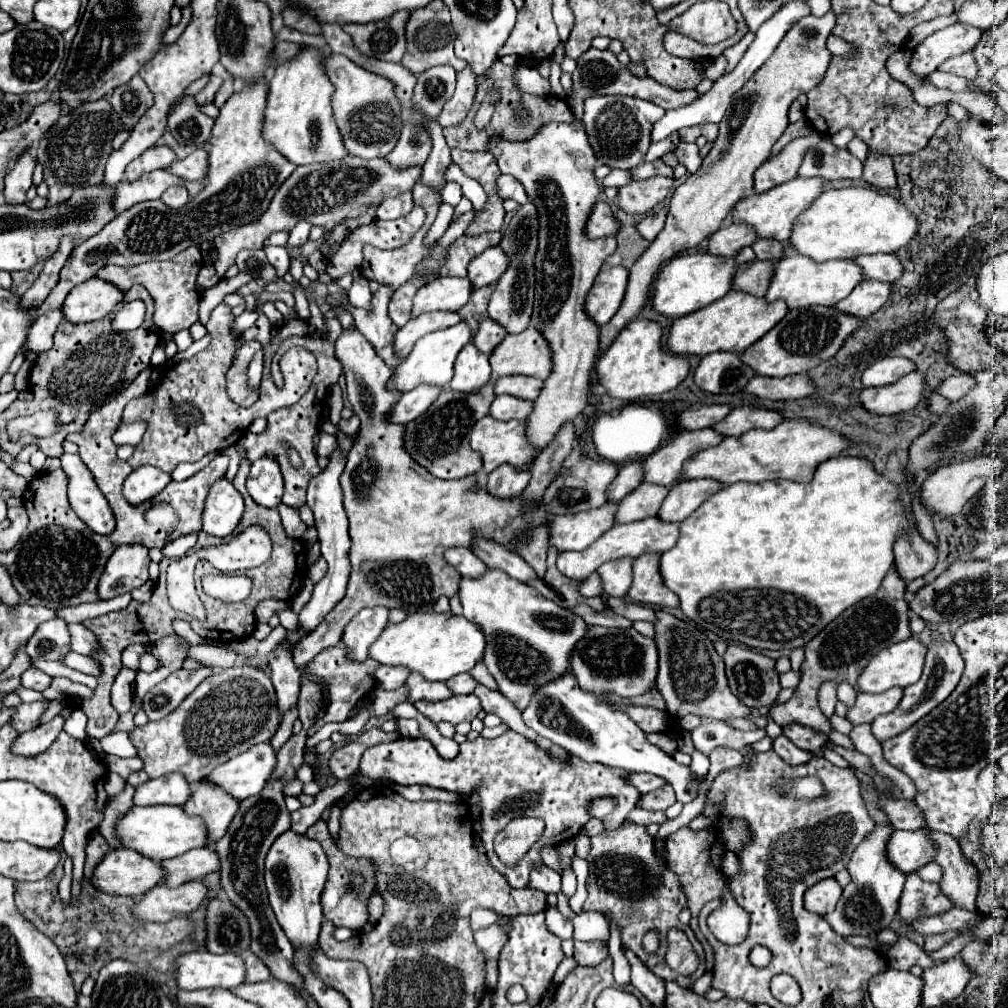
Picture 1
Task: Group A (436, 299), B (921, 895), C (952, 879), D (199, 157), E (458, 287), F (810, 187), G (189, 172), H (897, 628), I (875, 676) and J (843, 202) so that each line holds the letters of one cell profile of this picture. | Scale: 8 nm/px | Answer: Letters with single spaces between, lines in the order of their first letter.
A E
B
C
D G
F
H
I
J

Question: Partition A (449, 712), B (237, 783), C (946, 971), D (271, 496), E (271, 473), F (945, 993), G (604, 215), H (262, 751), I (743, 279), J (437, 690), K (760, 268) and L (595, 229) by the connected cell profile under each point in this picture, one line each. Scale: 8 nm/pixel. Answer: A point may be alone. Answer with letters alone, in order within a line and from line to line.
A
B H
C F
D E
G L
I K
J

